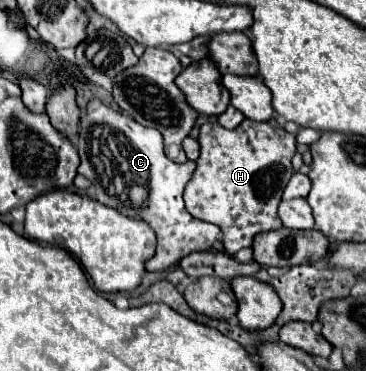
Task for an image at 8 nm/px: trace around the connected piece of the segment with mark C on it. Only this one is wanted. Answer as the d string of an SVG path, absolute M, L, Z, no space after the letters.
M92 98L80 114L76 146L82 158L78 174L94 184L96 200L130 218L148 222L156 232L156 252L146 260L148 272L164 272L190 252L210 250L212 244L222 238L218 226L188 214L182 192L192 178L196 164L176 164L166 158L162 134L156 128L146 128L130 116L102 104L98 98Z

